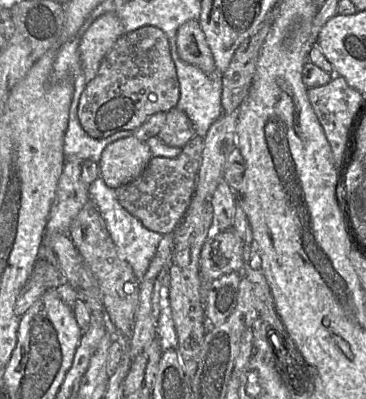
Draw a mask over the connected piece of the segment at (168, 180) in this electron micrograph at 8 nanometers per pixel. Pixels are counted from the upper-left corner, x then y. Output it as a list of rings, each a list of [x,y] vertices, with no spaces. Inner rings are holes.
[[[194,135],[177,157],[152,156],[137,179],[115,189],[118,202],[148,230],[162,235],[174,232],[192,199],[202,150],[203,138]]]

